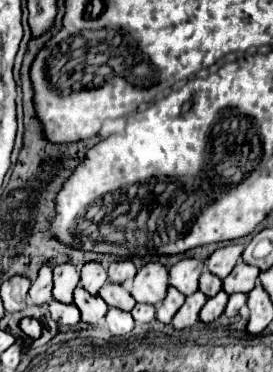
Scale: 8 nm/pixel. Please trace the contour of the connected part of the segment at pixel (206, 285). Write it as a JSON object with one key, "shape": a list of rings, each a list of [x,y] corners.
{"shape":[[[204,271],[200,277],[200,287],[198,287],[206,297],[214,297],[222,289],[222,279],[212,275],[210,271]]]}

